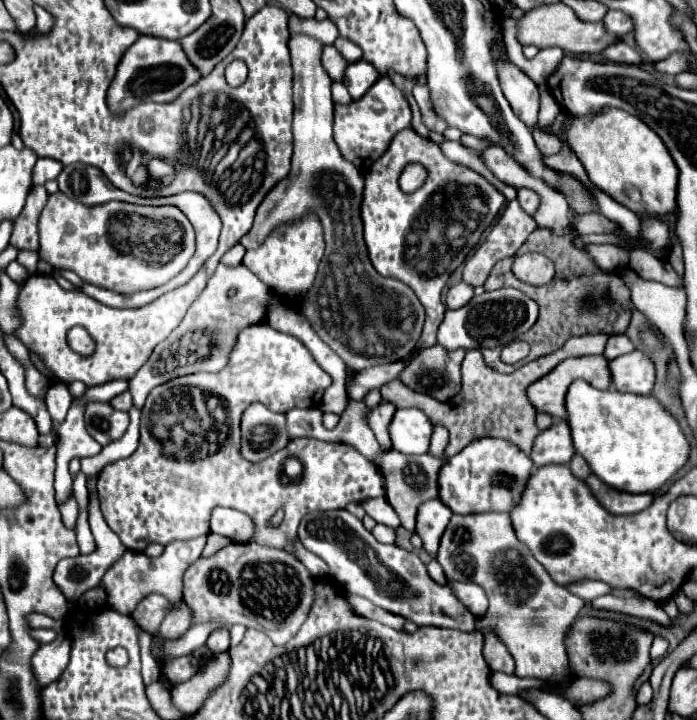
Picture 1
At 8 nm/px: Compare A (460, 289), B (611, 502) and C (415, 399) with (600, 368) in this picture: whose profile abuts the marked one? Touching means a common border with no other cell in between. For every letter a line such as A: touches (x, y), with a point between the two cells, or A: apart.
A: apart
B: apart
C: touches (555, 367)

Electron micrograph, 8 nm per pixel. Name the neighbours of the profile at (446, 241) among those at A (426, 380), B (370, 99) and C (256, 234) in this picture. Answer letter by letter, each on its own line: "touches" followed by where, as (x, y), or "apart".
A: touches (427, 347)
B: touches (386, 149)
C: touches (384, 275)

